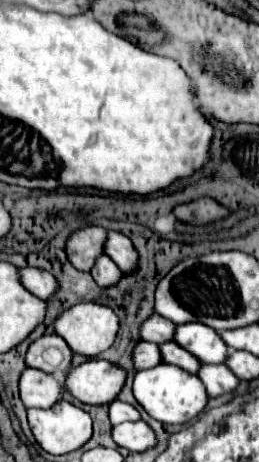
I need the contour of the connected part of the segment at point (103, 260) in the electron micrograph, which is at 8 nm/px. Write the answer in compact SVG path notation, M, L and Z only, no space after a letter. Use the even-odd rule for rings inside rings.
M102 255L96 259L96 265L94 269L90 271L94 281L100 285L100 287L114 287L118 285L118 281L122 279L122 271L116 267L116 263L108 257L108 255Z

